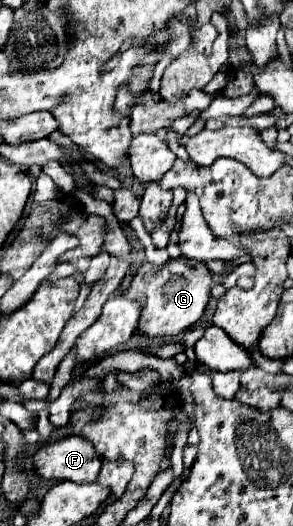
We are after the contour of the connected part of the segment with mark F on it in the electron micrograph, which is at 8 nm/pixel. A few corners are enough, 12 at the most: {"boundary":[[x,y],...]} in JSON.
{"boundary":[[83,437],[33,455],[45,481],[95,481],[101,457]]}

